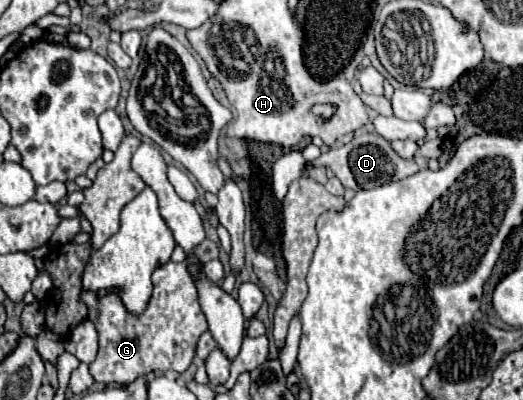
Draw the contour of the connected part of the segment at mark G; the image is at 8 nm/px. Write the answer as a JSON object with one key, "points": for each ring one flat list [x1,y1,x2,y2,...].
{"points":[[190,259,182,263,168,261,160,265,154,275,154,293,142,317,130,315,116,293,100,299,100,315,96,319,96,331,100,337,98,357,90,365,90,373,98,383,132,383,140,375,150,373,184,373,194,357,198,337,208,329,206,317,198,305,198,293,188,273]]}

